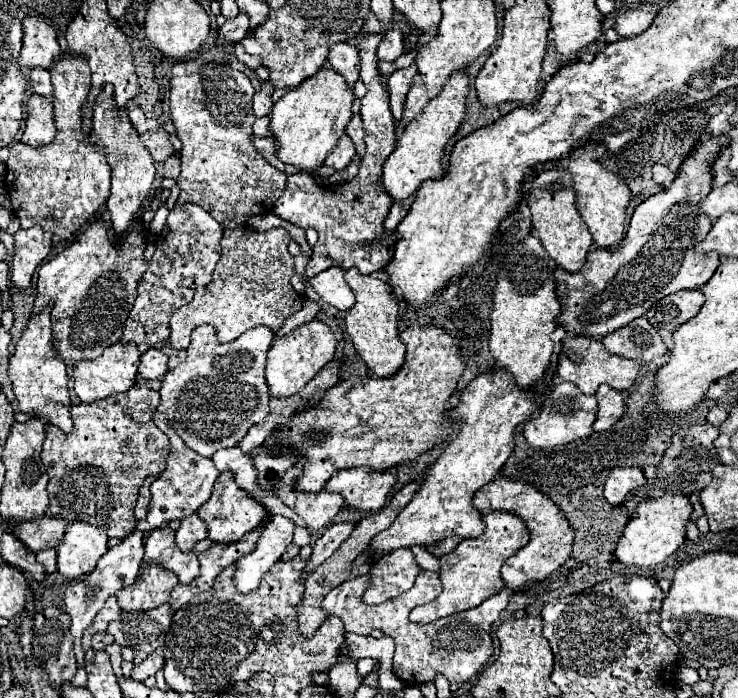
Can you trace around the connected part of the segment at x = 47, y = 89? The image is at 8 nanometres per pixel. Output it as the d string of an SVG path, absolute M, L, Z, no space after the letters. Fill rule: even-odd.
M32 68L30 70L30 82L36 94L40 96L52 96L52 84L50 84L50 72L46 68Z

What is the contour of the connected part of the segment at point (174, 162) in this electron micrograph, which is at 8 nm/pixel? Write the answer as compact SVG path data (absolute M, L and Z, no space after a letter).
M178 154L170 156L164 163L164 177L177 179L180 174L180 157Z

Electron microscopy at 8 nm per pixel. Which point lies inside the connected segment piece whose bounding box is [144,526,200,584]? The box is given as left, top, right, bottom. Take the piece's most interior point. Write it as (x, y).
(160, 547)

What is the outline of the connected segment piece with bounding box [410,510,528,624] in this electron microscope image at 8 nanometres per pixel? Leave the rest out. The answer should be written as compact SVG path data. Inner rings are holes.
M504 510L486 514L484 522L486 522L486 530L482 532L482 536L464 538L452 554L444 554L440 558L440 580L444 584L444 590L434 602L414 608L410 612L412 622L422 622L422 624L434 622L438 618L476 608L486 598L498 594L504 588L504 582L500 578L500 568L504 560L508 560L512 554L518 552L518 548L524 548L528 544L528 526L524 524L522 518Z

